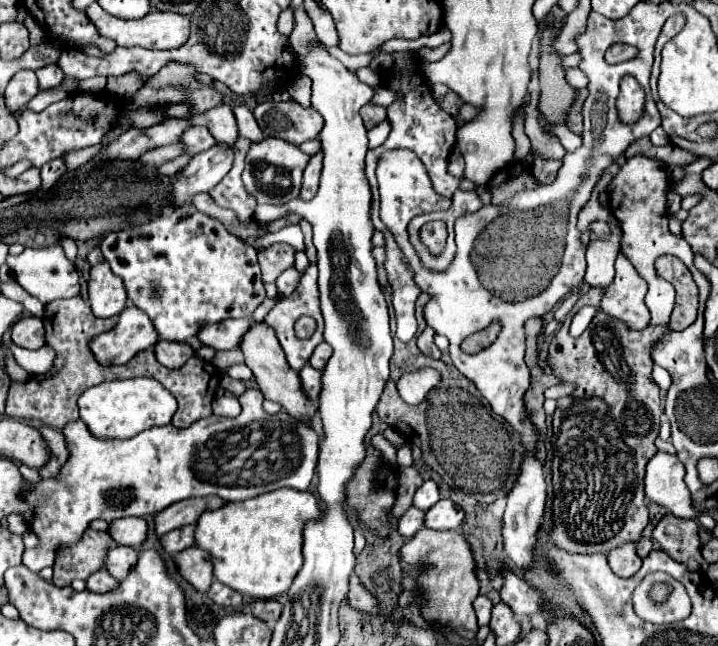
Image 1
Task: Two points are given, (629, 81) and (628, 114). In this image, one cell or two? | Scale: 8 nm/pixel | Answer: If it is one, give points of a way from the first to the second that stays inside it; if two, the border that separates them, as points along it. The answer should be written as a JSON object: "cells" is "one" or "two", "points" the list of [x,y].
{"cells":"one","points":[[629,97]]}

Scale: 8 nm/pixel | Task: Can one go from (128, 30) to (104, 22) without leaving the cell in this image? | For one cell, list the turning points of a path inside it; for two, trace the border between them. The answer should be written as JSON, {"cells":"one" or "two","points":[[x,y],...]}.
{"cells":"one","points":[[114,30]]}

